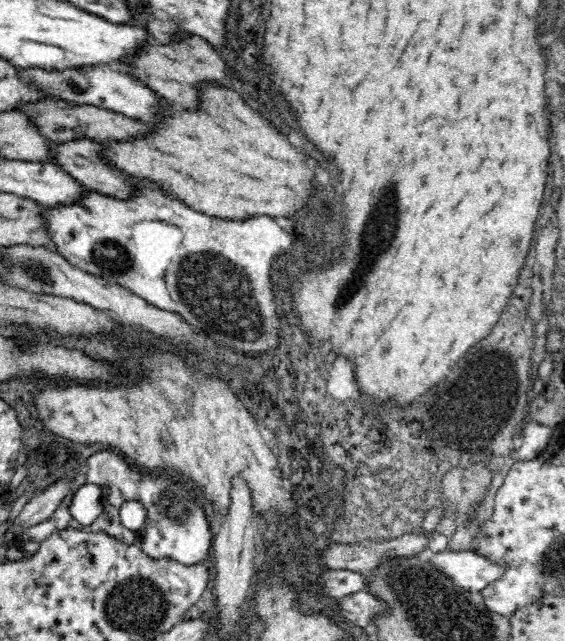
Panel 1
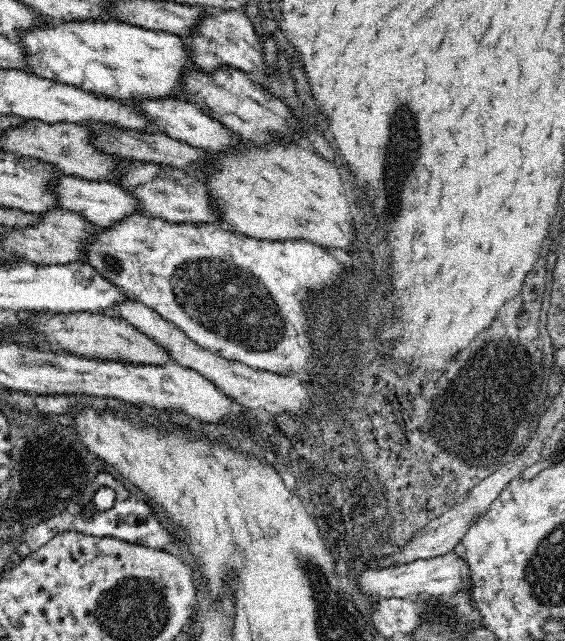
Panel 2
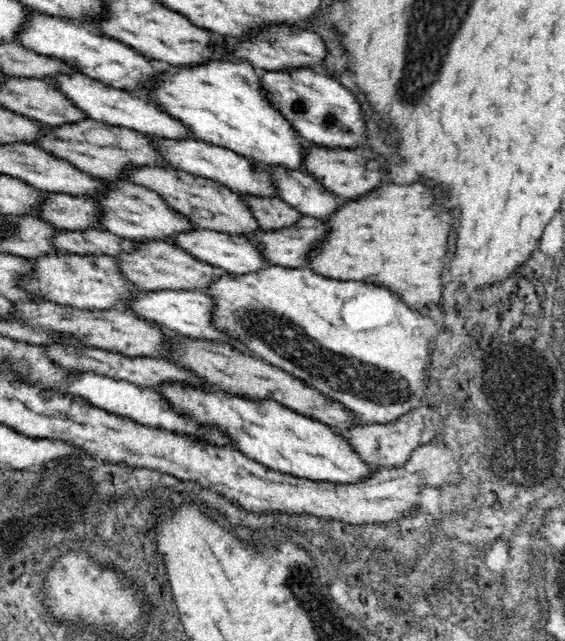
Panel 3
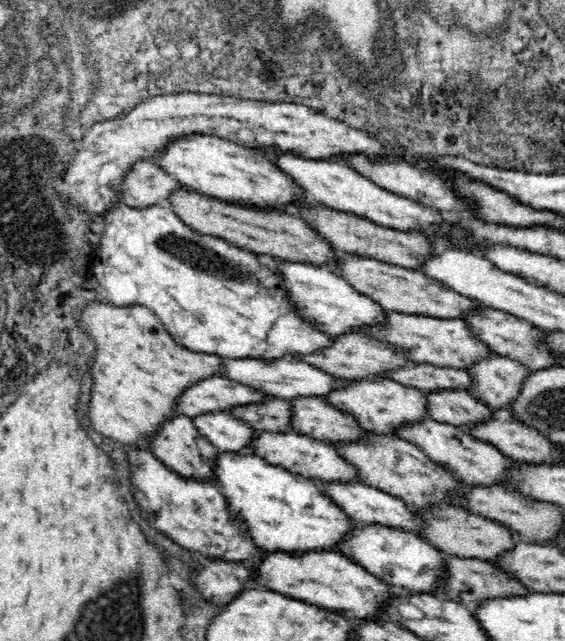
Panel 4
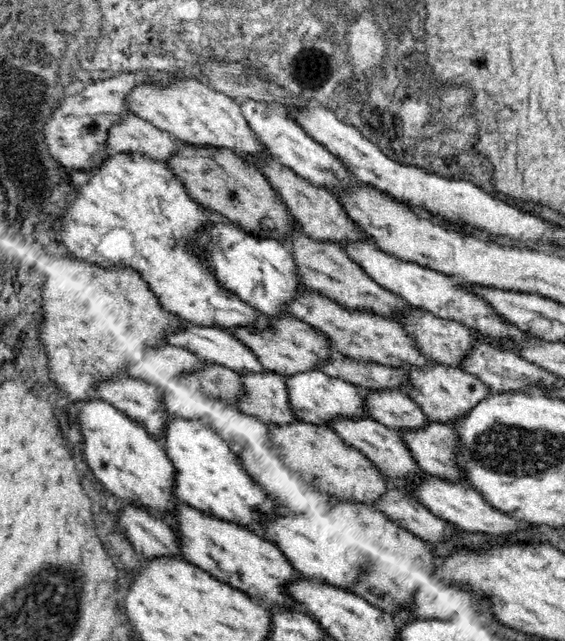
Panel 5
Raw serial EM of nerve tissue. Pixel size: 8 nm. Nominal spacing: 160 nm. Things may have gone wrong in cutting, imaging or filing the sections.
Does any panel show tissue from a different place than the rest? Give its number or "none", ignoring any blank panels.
none

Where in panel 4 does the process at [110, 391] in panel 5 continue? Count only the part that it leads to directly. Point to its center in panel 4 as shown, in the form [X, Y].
[177, 444]

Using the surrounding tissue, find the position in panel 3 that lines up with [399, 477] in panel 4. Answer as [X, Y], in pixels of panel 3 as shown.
[165, 166]

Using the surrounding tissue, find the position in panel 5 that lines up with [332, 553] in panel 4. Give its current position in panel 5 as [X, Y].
[297, 564]

